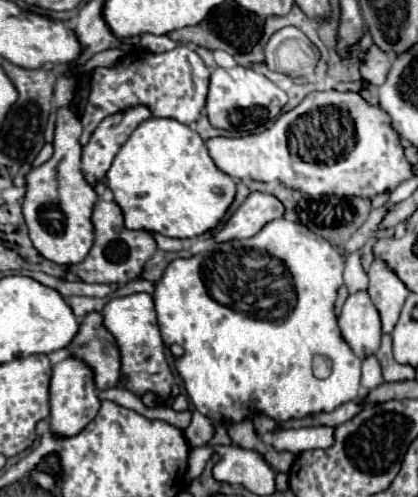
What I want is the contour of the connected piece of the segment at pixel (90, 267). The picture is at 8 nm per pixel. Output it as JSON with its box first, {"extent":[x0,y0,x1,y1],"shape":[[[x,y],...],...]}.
{"extent":[76,200,156,284],"shape":[[[98,200],[92,210],[92,226],[94,226],[94,246],[84,262],[76,266],[76,274],[84,282],[100,282],[100,284],[126,284],[142,274],[144,264],[156,252],[156,240],[146,230],[128,230],[124,226],[122,208],[116,202]]]}

